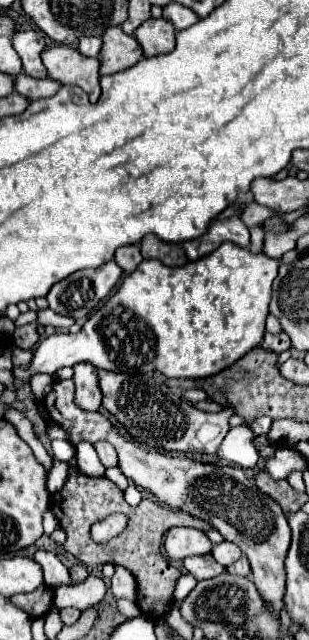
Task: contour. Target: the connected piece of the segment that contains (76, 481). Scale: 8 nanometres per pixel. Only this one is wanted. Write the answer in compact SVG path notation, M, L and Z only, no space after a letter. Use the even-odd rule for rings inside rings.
M74 469L68 477L68 481L64 483L64 487L54 493L50 497L50 509L54 511L54 515L58 517L60 525L66 531L66 543L64 549L68 553L72 553L78 561L82 561L84 565L104 565L104 563L114 563L114 565L122 565L126 567L138 583L138 599L136 603L140 605L140 609L144 611L146 617L150 617L152 621L164 617L170 609L172 603L172 593L174 593L174 585L180 578L182 573L172 566L160 551L160 543L164 533L174 527L174 525L184 525L184 521L188 521L188 527L198 527L202 531L210 531L212 525L208 525L202 519L192 517L190 513L182 513L180 509L168 509L162 507L160 503L152 501L152 499L142 499L142 503L138 507L130 507L124 501L124 493L110 481L106 481L106 477L88 477L78 473L78 469ZM110 513L126 513L130 523L128 527L112 541L108 543L94 543L90 539L90 527L108 517Z

